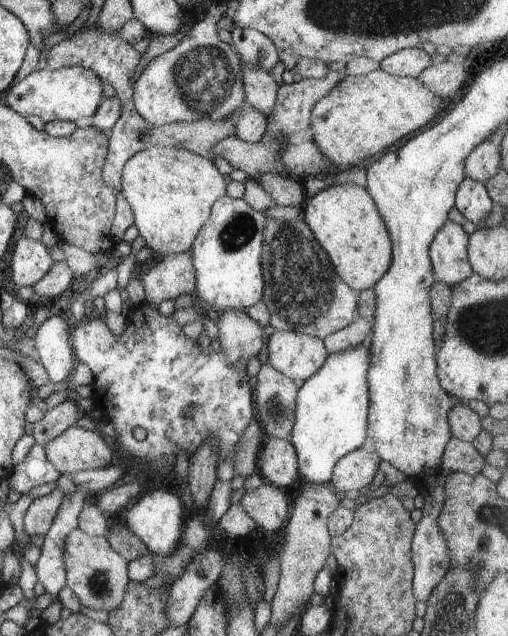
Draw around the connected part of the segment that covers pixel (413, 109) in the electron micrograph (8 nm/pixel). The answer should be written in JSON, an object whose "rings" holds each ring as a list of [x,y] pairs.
{"rings":[[[420,47],[403,48],[383,58],[380,69],[367,75],[347,75],[339,81],[323,99],[319,99],[311,109],[312,140],[321,149],[321,153],[338,168],[345,170],[359,166],[363,161],[383,153],[389,145],[409,135],[417,133],[439,115],[443,109],[443,99],[434,94],[418,77],[429,66],[433,65],[431,56]]]}

